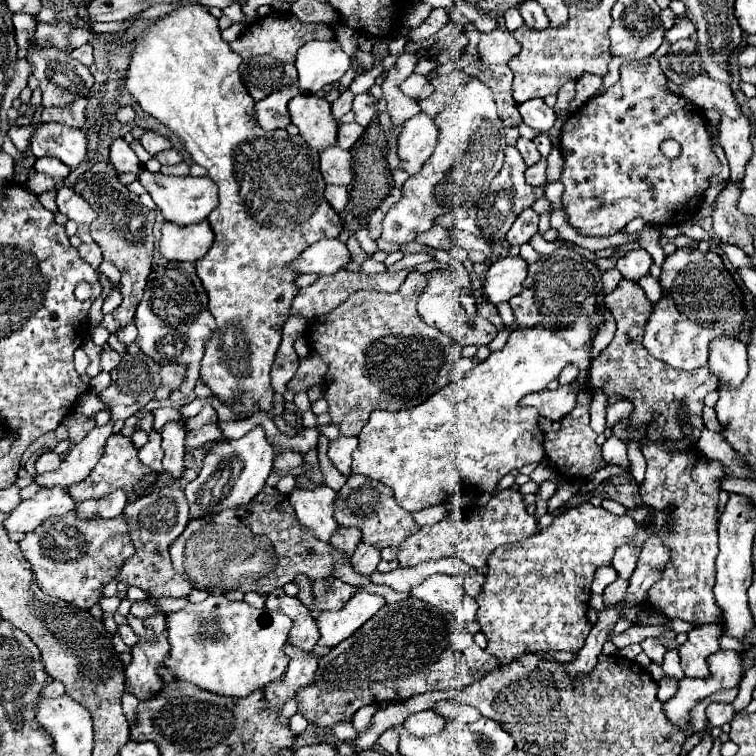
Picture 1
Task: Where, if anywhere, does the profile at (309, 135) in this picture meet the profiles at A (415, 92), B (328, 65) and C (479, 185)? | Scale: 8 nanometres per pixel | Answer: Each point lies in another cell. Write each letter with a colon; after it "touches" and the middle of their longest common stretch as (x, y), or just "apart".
A: apart
B: touches (307, 93)
C: apart

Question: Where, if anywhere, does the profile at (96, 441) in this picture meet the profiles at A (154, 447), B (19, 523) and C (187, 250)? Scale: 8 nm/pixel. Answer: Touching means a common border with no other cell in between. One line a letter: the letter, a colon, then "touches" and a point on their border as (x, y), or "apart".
A: apart
B: touches (54, 486)
C: apart

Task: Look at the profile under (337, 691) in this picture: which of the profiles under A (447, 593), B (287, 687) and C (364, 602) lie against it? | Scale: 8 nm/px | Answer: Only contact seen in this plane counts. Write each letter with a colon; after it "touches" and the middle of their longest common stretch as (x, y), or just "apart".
A: touches (423, 601)
B: touches (309, 683)
C: touches (359, 627)

